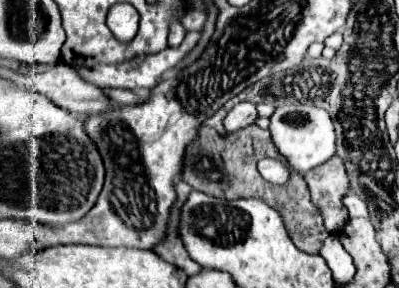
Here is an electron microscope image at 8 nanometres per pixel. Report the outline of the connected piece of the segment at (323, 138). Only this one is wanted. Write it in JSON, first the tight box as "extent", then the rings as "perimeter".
{"extent":[271,104,337,172],"perimeter":[[[293,104],[293,106],[279,106],[275,114],[271,116],[271,136],[277,146],[277,150],[285,156],[289,166],[297,172],[307,172],[323,162],[327,162],[337,150],[335,150],[335,128],[331,122],[331,116],[327,110],[319,106],[303,106],[303,104]]]}

